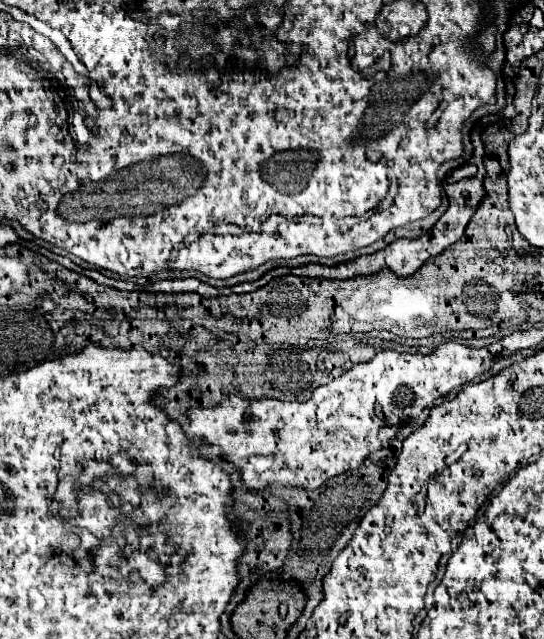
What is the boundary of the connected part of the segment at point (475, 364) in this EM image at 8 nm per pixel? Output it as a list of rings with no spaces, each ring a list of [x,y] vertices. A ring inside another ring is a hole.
[[[447,342],[427,355],[385,350],[371,362],[355,364],[333,382],[319,386],[305,404],[269,398],[243,400],[243,416],[229,406],[215,406],[211,408],[211,432],[199,436],[217,446],[225,460],[241,466],[243,482],[253,490],[271,484],[315,490],[327,478],[357,470],[371,452],[383,446],[383,440],[387,442],[391,430],[385,428],[397,426],[399,432],[409,420],[421,421],[437,398],[487,372],[483,358],[483,348],[457,346],[457,342]]]

